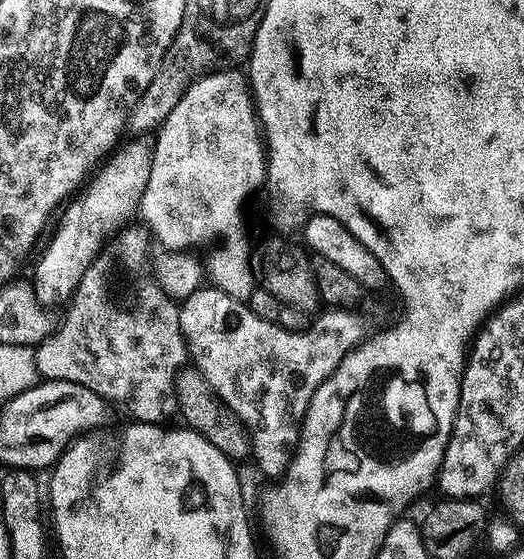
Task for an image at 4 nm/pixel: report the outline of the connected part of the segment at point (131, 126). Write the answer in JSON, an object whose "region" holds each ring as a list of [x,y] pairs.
{"region":[[[195,20],[190,26],[183,27],[185,30],[182,28],[178,30],[181,38],[177,35],[174,38],[177,46],[171,44],[169,51],[163,56],[162,66],[155,73],[155,78],[151,80],[151,84],[147,84],[143,96],[139,96],[139,100],[129,110],[127,130],[128,133],[135,134],[133,136],[149,136],[160,130],[167,116],[171,116],[175,104],[183,100],[183,92],[187,92],[189,85],[214,65],[213,61],[218,61],[219,55],[215,53],[215,44],[211,44],[209,37],[195,36],[195,34],[203,34],[203,28],[195,28]]]}

